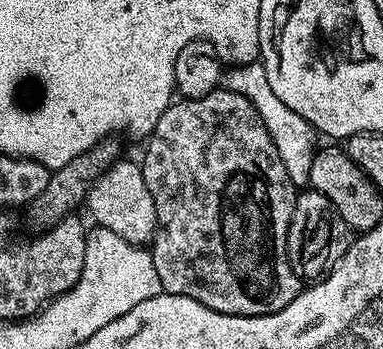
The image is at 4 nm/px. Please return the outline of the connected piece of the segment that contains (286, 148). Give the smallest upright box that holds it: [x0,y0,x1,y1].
[220,60,316,187]

